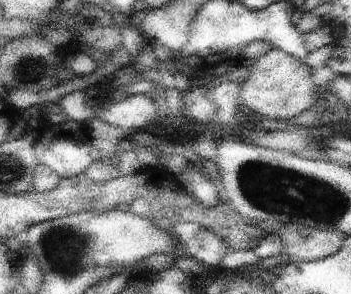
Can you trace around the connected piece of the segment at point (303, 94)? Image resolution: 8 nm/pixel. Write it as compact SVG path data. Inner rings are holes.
M272 49L262 55L257 61L250 61L253 66L251 74L238 89L240 103L251 110L279 120L289 120L299 116L319 98L318 86L311 80L313 69L281 49Z

